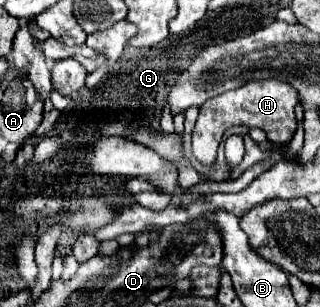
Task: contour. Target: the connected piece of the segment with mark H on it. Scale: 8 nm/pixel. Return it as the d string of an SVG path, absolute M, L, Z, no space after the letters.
M267 79L267 81L249 81L237 91L227 91L223 95L217 95L209 99L209 103L201 105L199 119L193 129L193 155L203 165L213 165L217 157L217 147L223 139L223 133L233 125L245 125L245 127L259 127L267 133L267 139L277 145L289 145L295 129L295 105L297 105L297 91L289 87L289 83L281 83L279 79Z

